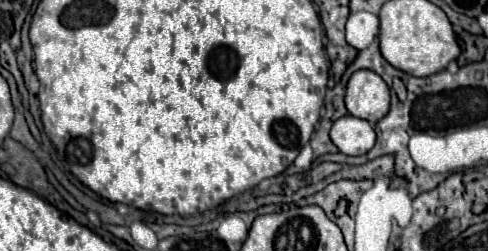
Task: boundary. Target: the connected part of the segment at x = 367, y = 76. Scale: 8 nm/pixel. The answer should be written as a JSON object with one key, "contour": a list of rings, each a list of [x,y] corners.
{"contour":[[[356,70],[346,84],[346,108],[352,116],[376,124],[390,108],[390,88],[372,70]]]}

